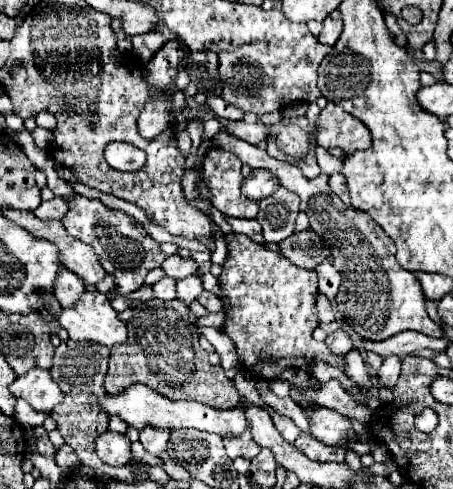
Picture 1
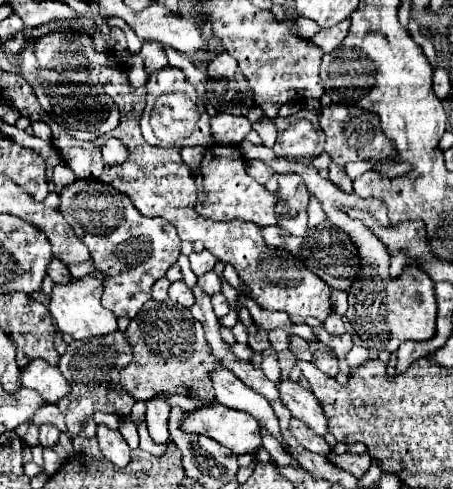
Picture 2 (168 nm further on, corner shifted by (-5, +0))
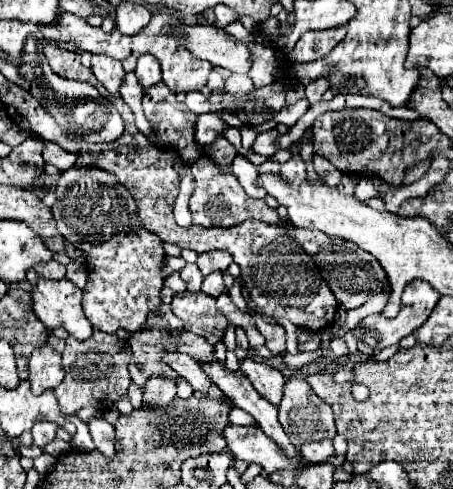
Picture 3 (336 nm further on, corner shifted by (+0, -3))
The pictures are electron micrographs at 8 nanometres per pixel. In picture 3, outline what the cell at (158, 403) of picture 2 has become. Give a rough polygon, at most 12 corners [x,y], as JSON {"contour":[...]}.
{"contour":[[149,377],[143,403],[163,407],[177,395],[171,379]]}

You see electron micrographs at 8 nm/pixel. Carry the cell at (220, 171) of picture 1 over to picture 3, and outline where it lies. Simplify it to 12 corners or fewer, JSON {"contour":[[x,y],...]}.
{"contour":[[207,157],[191,165],[189,209],[201,227],[279,223],[235,175]]}

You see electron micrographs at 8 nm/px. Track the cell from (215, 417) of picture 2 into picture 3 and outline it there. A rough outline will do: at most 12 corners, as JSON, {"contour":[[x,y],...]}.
{"contour":[[225,427],[233,455],[267,473],[299,469],[259,427]]}

